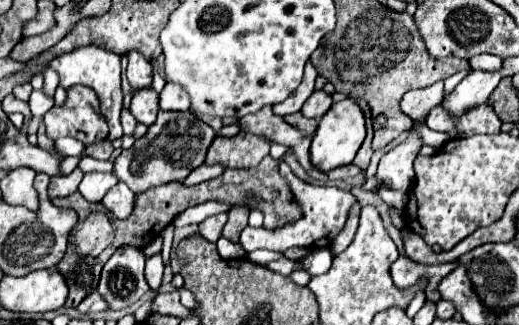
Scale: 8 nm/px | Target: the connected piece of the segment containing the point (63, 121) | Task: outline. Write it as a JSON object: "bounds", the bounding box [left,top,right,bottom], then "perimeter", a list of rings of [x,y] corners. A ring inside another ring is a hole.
{"bounds":[44,85,108,145],"perimeter":[[[74,85],[66,93],[66,101],[44,115],[48,137],[74,137],[84,145],[106,139],[108,123],[100,115],[96,93],[84,85]]]}

